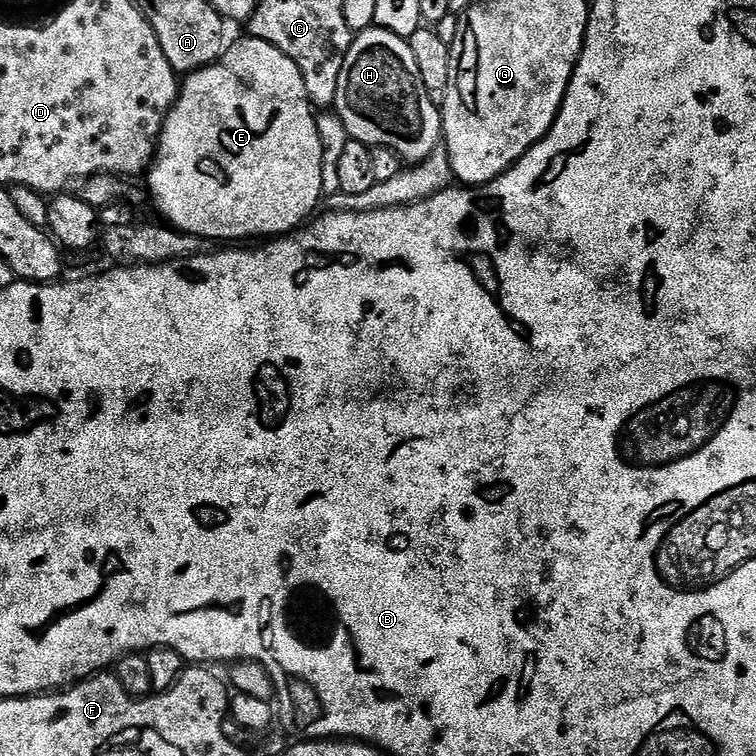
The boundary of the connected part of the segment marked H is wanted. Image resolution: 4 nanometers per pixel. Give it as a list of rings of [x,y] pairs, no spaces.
[[[370,27],[355,33],[346,62],[342,62],[342,74],[338,74],[338,94],[334,112],[340,117],[351,139],[367,144],[369,148],[389,148],[399,154],[401,161],[409,165],[419,164],[442,144],[442,112],[428,96],[418,74],[418,62],[414,62],[414,50],[407,39],[385,28]]]

